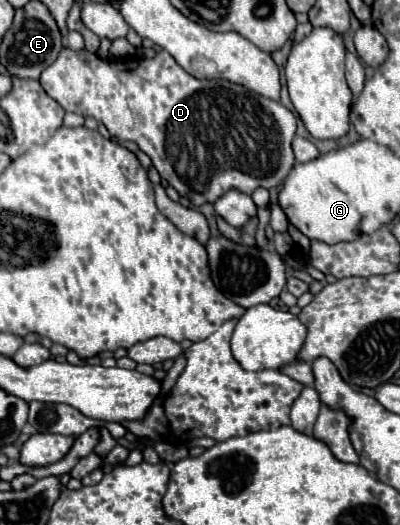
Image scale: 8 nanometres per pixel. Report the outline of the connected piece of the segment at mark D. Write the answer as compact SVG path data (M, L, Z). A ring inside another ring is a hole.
M63 48L57 60L43 70L39 82L65 112L93 116L103 122L117 140L125 142L129 138L137 142L139 148L149 154L161 178L181 196L189 198L193 206L215 202L227 190L241 190L245 194L253 194L255 188L271 190L285 180L295 164L291 142L297 120L291 110L227 80L199 80L187 74L165 50L157 52L151 60L127 58L127 62L121 62L103 60L87 50Z

